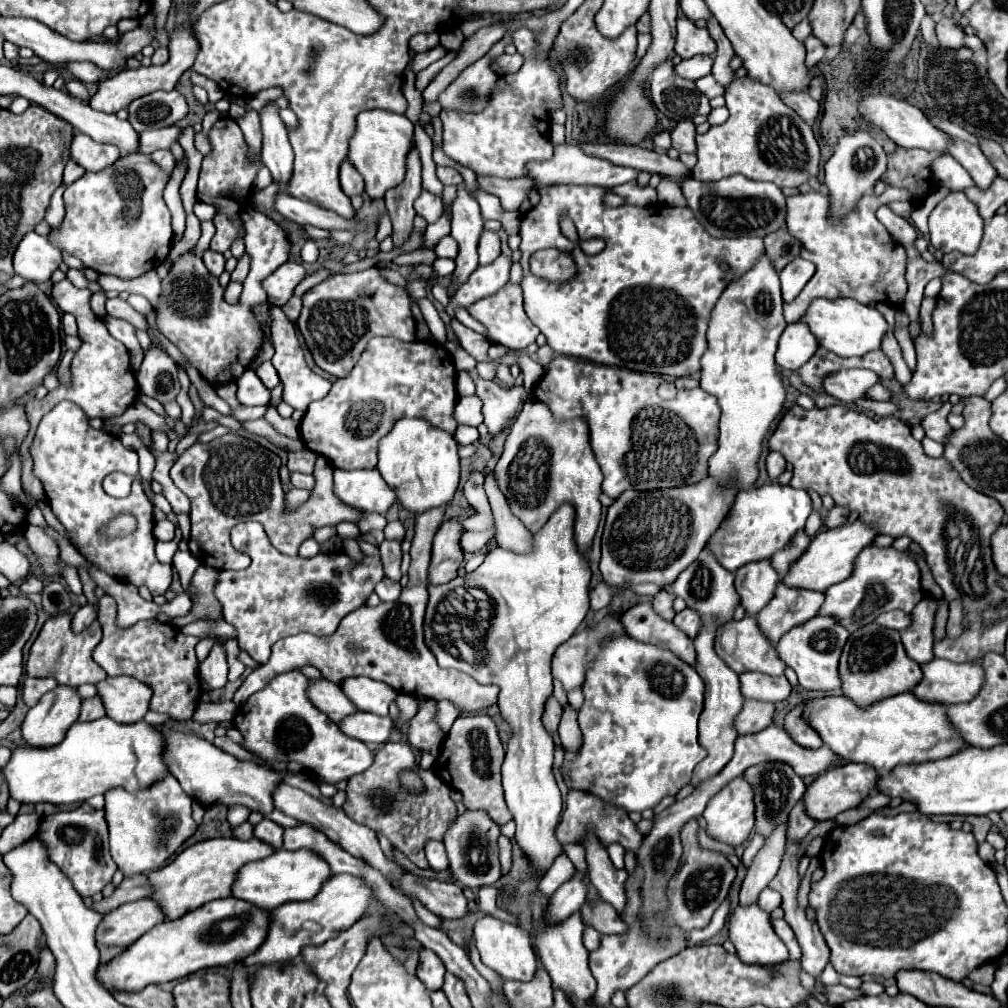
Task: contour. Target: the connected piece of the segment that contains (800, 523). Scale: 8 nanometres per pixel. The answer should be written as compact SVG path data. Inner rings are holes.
M776 482L752 490L740 490L730 512L708 542L716 542L716 560L726 570L734 572L748 562L772 558L776 550L786 546L792 536L804 528L810 512L812 502L806 490L796 490Z

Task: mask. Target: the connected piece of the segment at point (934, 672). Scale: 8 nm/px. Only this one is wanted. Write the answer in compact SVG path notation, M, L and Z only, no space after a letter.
M934 658L928 664L920 664L920 668L924 670L924 678L914 686L912 694L918 694L920 700L946 706L970 702L978 694L984 680L980 662L954 664Z

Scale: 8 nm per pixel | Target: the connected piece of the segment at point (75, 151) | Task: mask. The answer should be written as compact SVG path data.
M76 134L70 144L70 158L74 158L80 166L84 166L90 172L98 172L110 164L116 162L120 156L120 150L112 144L102 144L86 134Z

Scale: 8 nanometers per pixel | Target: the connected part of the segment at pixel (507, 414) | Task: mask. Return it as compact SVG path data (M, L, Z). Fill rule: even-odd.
M476 378L476 394L484 402L484 424L492 436L498 436L506 424L516 416L518 406L528 398L526 390L504 390L496 382Z

